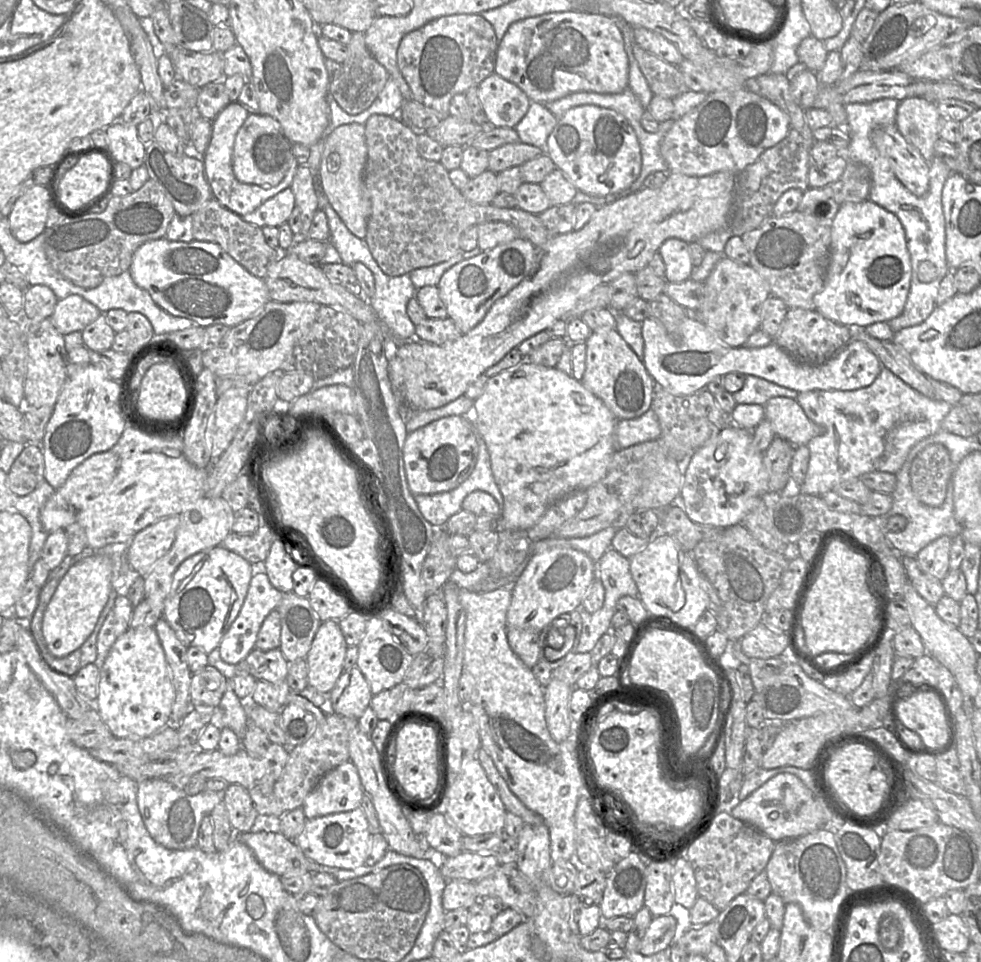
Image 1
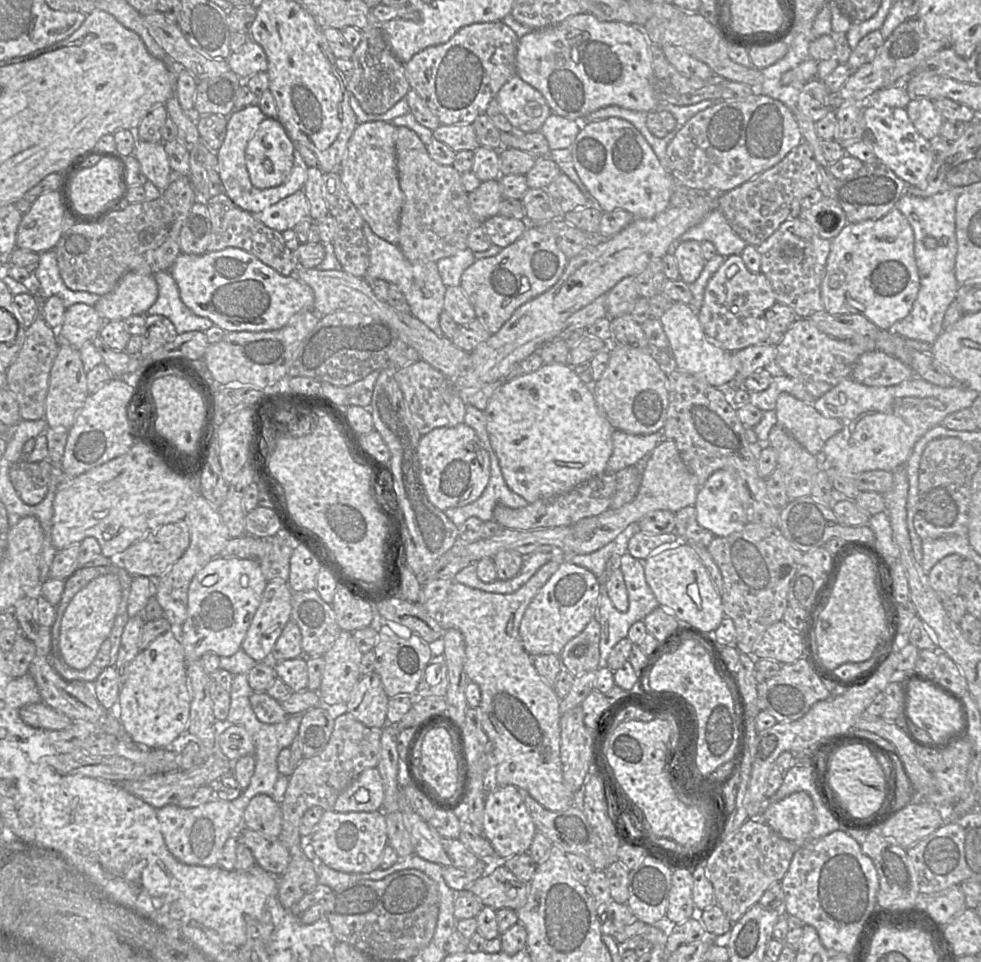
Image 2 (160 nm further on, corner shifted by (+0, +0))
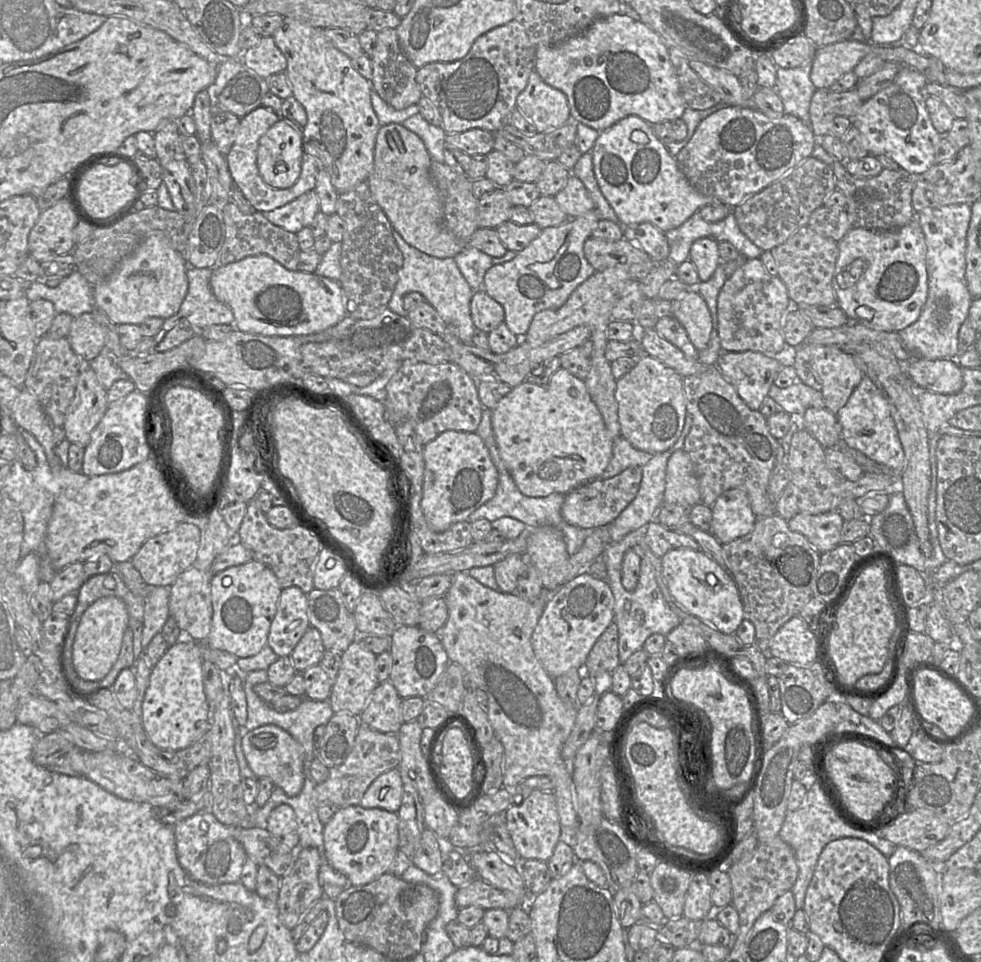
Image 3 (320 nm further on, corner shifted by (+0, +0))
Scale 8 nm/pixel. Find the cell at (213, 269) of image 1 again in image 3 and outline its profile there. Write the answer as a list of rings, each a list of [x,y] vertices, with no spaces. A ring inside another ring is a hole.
[[[267,255],[249,256],[214,267],[210,286],[215,297],[230,307],[234,328],[266,336],[302,336],[335,326],[349,313],[349,298],[338,281],[316,273],[290,271]]]

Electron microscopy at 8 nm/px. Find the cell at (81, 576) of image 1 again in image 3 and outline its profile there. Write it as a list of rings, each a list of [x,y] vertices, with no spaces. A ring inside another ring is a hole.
[[[116,596],[102,597],[82,614],[72,645],[71,664],[77,678],[99,681],[111,670],[118,659],[129,617],[124,602]]]

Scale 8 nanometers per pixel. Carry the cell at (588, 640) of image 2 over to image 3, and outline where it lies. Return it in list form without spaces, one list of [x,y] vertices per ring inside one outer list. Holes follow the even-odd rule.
[[[613,622],[591,649],[581,671],[581,679],[584,676],[596,678],[604,672],[612,673],[620,665],[618,643],[618,626]]]

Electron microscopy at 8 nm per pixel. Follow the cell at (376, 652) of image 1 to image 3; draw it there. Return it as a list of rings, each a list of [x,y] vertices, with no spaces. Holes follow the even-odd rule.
[[[398,626],[390,638],[392,667],[389,681],[401,699],[425,698],[435,688],[450,662],[438,634],[427,632],[418,626]]]

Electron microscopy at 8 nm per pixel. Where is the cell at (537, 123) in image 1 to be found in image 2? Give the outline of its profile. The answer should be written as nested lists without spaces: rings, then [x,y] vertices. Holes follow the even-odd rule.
[[[552,113],[539,132],[545,136],[552,151],[569,148],[582,126],[579,121],[570,120]]]

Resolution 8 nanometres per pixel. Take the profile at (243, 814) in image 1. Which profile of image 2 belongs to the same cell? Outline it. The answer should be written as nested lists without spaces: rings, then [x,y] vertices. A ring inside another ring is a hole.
[[[266,794],[255,795],[244,811],[245,827],[269,837],[279,837],[282,820],[280,804]]]

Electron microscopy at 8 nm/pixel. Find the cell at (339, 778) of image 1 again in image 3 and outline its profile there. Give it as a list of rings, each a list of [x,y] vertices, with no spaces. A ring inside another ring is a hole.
[[[398,768],[378,776],[368,787],[359,805],[364,808],[381,808],[397,813],[402,802],[403,780]]]

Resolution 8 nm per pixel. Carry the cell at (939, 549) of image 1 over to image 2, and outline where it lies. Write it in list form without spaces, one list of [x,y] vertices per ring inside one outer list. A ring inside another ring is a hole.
[[[949,554],[927,573],[929,583],[941,597],[960,594],[959,579],[963,558],[958,554]]]

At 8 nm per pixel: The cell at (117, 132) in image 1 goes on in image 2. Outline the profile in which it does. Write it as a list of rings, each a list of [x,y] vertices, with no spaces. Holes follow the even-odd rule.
[[[137,140],[133,156],[140,164],[146,178],[151,181],[161,192],[170,184],[172,169],[163,142],[152,143]]]

